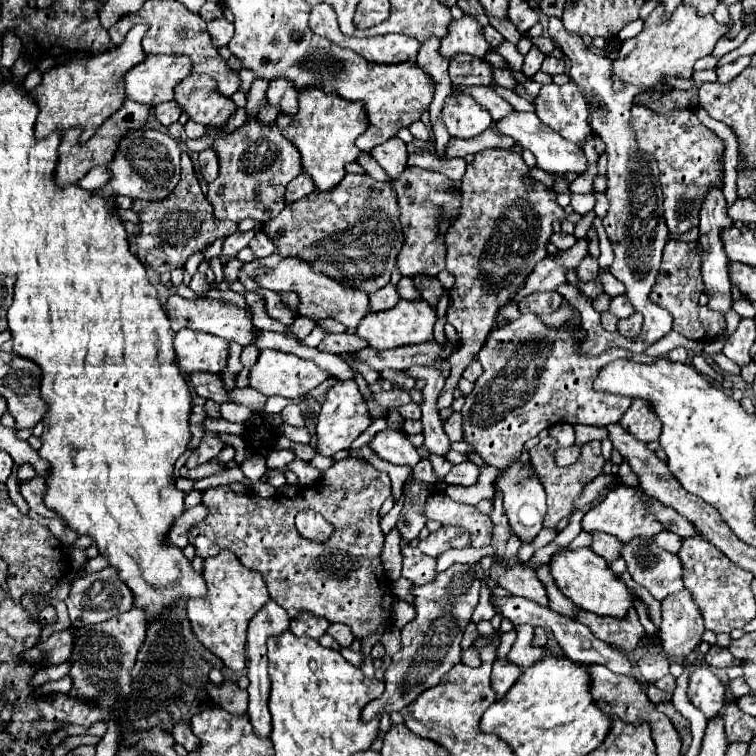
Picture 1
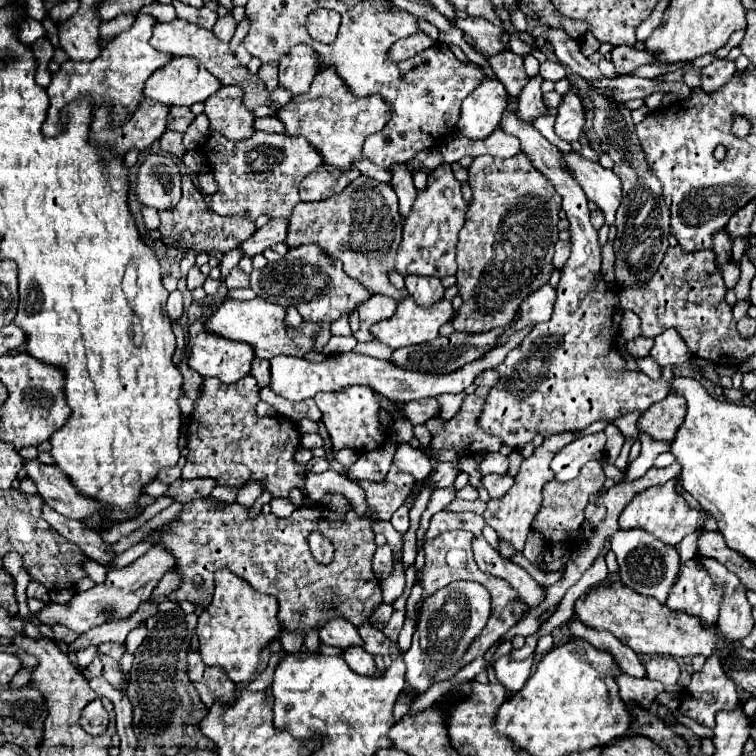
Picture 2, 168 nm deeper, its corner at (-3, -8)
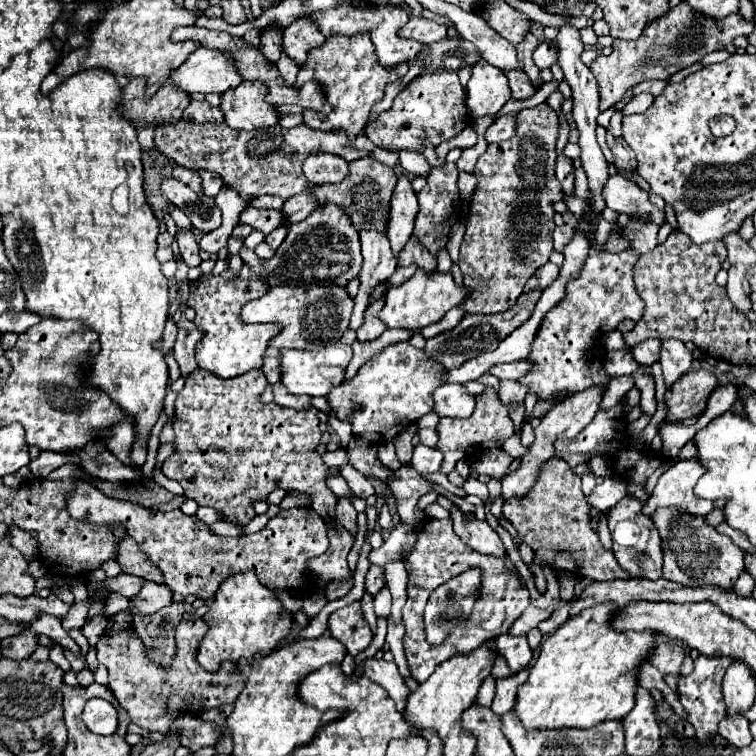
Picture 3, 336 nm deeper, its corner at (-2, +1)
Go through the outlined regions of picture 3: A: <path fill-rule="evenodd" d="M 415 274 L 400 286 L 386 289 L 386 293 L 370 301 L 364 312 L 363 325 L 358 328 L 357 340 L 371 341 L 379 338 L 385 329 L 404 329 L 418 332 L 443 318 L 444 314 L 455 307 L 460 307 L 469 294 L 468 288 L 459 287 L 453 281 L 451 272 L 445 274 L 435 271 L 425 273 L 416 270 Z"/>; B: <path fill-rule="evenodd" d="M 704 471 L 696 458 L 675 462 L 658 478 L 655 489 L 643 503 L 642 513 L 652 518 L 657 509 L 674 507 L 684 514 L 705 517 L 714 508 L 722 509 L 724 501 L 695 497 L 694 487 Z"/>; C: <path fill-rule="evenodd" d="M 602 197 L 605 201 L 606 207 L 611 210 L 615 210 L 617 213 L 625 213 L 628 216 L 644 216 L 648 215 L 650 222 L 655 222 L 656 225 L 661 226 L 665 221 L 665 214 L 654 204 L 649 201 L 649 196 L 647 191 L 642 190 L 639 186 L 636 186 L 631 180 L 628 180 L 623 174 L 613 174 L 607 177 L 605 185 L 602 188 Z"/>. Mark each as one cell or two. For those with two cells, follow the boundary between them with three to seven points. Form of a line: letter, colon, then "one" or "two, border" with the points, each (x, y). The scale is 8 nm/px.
A: two, border (385, 294), (384, 304), (378, 313), (378, 317), (387, 328)
B: one
C: one

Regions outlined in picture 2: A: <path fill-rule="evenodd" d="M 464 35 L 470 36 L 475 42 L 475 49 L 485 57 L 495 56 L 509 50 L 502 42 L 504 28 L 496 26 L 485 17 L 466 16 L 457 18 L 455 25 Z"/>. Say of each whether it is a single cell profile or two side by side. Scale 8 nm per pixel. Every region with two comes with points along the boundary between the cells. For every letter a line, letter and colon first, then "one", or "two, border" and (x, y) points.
A: one

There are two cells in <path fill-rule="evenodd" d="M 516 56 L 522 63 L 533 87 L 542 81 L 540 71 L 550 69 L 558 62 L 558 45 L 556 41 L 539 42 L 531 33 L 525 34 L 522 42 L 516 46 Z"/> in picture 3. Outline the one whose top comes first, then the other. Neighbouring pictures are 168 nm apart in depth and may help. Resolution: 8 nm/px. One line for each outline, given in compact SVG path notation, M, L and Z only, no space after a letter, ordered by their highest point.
M528 33L525 34L522 42L516 46L517 59L522 63L523 71L527 74L533 87L537 87L538 83L542 81L540 70L535 65L532 57L539 43L533 34Z
M556 41L540 42L532 57L540 71L550 69L555 62L558 62L558 45L556 45Z

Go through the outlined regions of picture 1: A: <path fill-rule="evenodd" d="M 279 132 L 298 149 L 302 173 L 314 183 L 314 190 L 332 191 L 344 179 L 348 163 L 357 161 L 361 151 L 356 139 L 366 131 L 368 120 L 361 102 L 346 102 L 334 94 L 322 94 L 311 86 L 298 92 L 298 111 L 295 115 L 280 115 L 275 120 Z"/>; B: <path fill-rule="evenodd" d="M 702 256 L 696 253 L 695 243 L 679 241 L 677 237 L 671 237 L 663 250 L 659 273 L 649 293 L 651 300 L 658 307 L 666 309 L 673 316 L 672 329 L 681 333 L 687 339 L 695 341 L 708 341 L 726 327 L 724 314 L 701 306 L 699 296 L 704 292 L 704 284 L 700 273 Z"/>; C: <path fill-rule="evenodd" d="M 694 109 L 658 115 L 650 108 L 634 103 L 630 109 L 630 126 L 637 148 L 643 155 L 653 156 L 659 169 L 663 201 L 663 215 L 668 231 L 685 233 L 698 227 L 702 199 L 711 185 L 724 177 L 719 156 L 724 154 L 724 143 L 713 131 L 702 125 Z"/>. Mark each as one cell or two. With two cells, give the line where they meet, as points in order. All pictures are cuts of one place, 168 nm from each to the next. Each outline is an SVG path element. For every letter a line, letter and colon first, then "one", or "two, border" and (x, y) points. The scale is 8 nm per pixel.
A: one
B: one
C: one

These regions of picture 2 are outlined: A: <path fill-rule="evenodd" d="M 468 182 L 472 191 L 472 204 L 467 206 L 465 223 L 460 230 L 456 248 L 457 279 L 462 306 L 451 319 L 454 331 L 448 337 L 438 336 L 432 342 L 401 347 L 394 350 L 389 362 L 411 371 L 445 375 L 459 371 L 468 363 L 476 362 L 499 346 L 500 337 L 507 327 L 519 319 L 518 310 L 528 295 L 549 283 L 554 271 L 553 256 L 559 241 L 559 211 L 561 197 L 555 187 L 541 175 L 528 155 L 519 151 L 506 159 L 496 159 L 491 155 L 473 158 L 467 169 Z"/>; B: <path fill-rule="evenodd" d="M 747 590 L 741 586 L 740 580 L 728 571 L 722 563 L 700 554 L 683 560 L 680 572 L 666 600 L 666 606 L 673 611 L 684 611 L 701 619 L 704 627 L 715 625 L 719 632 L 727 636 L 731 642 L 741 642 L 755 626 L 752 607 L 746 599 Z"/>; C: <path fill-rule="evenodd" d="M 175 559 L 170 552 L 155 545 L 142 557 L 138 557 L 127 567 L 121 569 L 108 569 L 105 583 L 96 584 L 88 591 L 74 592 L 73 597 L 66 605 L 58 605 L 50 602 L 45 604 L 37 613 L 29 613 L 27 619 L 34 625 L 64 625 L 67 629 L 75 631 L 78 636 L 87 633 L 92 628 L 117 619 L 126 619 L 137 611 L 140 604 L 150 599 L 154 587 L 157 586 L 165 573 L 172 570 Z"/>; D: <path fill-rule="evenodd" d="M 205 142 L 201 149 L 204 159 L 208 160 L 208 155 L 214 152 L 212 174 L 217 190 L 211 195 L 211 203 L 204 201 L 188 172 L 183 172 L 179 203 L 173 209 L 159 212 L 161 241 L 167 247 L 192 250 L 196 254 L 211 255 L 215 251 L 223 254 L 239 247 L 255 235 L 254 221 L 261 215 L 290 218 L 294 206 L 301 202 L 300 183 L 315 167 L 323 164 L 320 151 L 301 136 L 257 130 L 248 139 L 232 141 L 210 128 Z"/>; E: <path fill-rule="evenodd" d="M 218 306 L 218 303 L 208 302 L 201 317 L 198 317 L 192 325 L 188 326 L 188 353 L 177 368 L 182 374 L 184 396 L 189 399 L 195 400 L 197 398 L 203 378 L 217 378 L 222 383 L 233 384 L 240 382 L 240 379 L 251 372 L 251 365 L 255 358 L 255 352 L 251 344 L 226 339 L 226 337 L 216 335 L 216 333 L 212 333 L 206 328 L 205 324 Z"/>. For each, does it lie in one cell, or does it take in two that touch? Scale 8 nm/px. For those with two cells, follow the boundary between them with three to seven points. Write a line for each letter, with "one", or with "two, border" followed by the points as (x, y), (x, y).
A: two, border (517, 314), (506, 325), (495, 326), (485, 332), (472, 333), (454, 330)
B: two, border (701, 556), (700, 565), (712, 580), (723, 589), (715, 624)
C: one
D: two, border (210, 204), (210, 207), (220, 215), (242, 215), (253, 221)
E: two, border (188, 353), (187, 364), (203, 377)

